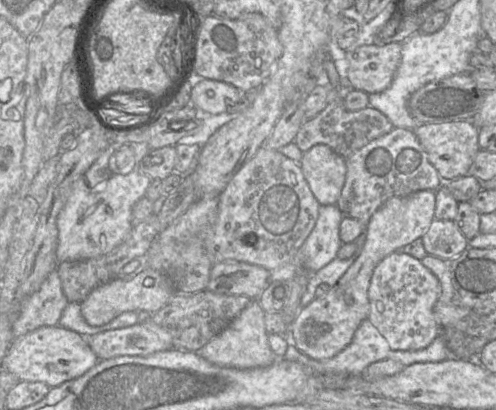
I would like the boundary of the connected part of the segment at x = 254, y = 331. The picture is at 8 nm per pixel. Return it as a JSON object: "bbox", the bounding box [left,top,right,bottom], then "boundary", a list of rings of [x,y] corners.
{"bbox":[198,299,277,369],"boundary":[[[252,299],[222,332],[211,339],[198,353],[207,361],[221,367],[252,369],[272,365],[277,357],[269,345],[264,316],[265,311],[258,299]]]}

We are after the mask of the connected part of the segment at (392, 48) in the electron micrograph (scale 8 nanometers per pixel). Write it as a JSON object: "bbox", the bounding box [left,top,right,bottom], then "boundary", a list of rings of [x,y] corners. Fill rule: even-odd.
{"bbox":[346,43,402,93],"boundary":[[[374,43],[346,50],[348,78],[355,90],[380,93],[392,83],[402,57],[402,43]]]}

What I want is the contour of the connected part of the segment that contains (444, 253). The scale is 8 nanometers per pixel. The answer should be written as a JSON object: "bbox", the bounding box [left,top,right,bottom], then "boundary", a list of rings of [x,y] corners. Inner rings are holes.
{"bbox":[422,219,469,259],"boundary":[[[433,219],[422,241],[429,255],[442,259],[456,258],[469,247],[454,220]]]}

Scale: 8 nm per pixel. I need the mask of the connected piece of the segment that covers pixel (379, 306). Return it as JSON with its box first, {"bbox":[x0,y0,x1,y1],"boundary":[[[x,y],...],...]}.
{"bbox":[368,251,442,350],"boundary":[[[395,251],[385,257],[373,271],[368,289],[368,320],[388,341],[392,350],[424,349],[442,332],[433,312],[440,294],[438,278],[420,260],[405,252]]]}

